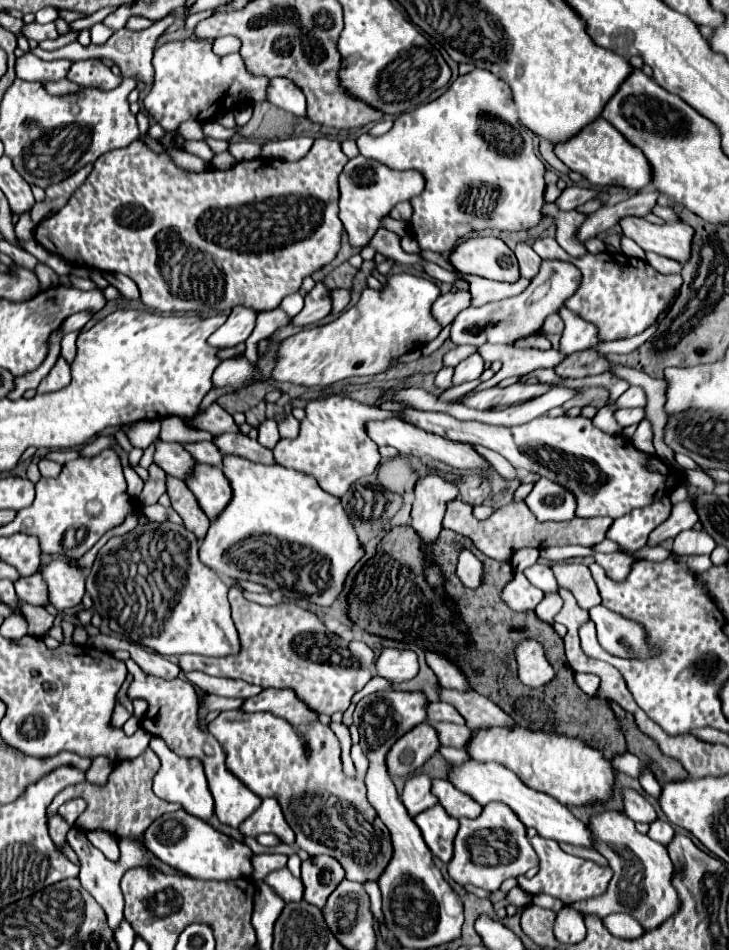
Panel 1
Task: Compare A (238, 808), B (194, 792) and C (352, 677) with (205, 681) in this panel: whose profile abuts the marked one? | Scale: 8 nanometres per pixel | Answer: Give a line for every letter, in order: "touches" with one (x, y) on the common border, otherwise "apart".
A: touches (190, 682)
B: apart
C: touches (225, 677)

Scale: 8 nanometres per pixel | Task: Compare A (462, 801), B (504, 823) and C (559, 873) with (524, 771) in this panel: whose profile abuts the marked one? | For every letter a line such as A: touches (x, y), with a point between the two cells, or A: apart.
A: apart
B: apart
C: apart

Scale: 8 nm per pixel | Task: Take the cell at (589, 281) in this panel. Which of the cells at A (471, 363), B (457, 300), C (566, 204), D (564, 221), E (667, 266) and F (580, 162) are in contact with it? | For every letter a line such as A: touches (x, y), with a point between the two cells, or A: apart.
A: apart
B: apart
C: apart
D: touches (580, 256)
E: touches (657, 270)
F: apart

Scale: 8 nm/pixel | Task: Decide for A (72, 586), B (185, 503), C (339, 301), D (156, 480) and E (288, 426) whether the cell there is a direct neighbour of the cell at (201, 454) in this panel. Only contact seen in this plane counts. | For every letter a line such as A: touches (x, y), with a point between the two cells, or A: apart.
A: apart
B: apart
C: apart
D: apart
E: apart

